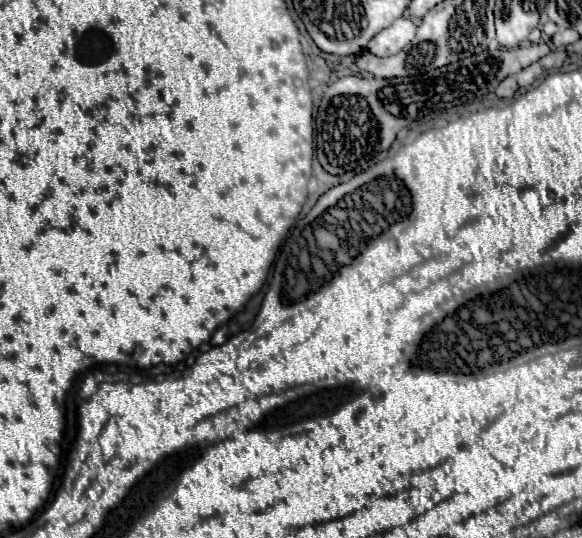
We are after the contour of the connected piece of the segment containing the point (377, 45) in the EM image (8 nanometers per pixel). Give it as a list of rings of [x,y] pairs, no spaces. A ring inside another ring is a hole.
[[[398,18],[392,26],[378,32],[370,42],[368,50],[374,56],[392,56],[398,54],[416,34],[416,24],[410,18]]]

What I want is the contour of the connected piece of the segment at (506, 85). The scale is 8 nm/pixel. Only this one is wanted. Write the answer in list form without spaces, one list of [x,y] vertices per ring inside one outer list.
[[[508,76],[506,80],[502,80],[502,82],[498,84],[496,94],[498,94],[498,96],[502,96],[502,98],[510,98],[510,96],[514,96],[514,94],[516,94],[516,90],[518,90],[516,78],[514,78],[514,76]]]

